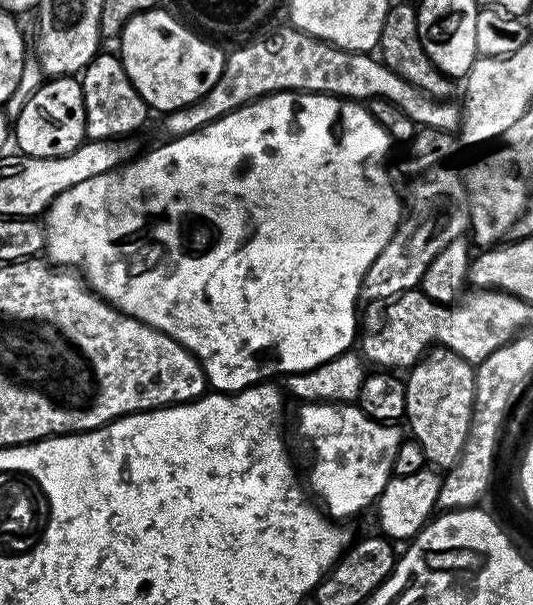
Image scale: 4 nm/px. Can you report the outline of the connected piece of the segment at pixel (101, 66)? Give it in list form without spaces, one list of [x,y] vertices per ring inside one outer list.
[[[105,51],[98,52],[79,77],[85,100],[85,135],[93,143],[105,143],[108,137],[121,137],[139,128],[147,114],[145,100],[125,73],[124,64],[114,54],[113,57]]]

